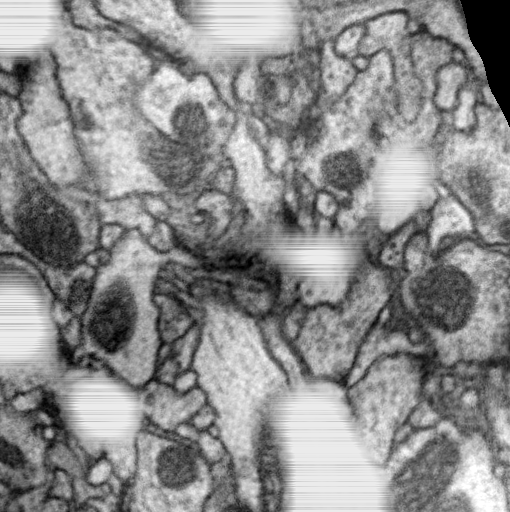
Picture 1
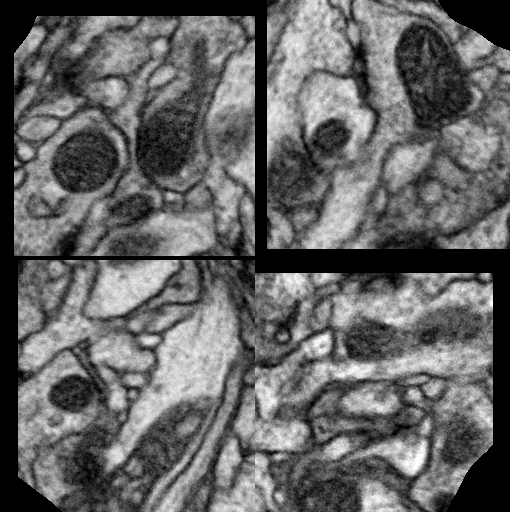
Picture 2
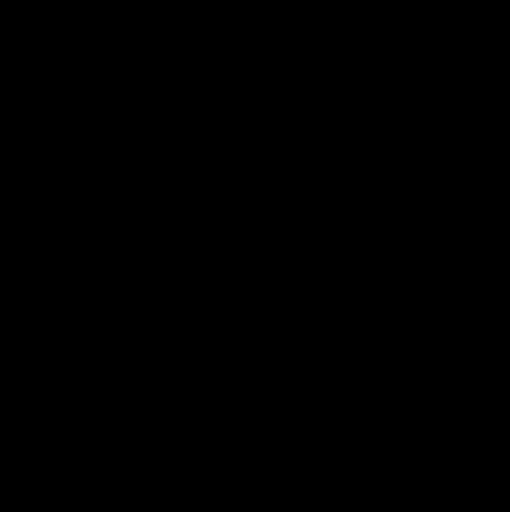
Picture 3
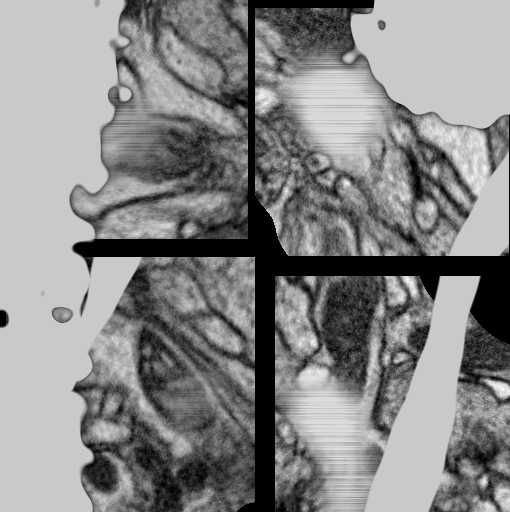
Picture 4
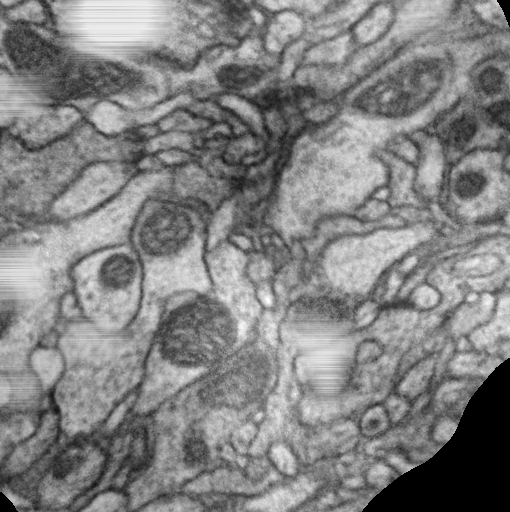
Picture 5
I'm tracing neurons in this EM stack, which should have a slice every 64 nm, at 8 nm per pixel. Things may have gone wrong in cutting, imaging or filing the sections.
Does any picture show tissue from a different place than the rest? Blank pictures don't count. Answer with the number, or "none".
none

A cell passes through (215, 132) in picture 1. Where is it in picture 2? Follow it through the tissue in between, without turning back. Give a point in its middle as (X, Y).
(338, 125)

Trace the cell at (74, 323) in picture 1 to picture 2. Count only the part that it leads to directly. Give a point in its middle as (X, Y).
(87, 237)

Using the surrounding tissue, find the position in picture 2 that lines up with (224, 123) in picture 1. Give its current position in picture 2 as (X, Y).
(352, 168)

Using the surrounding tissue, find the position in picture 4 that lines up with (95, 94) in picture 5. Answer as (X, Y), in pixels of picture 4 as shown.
(333, 363)

